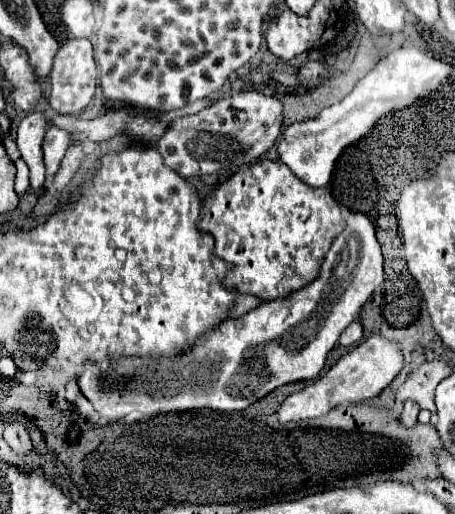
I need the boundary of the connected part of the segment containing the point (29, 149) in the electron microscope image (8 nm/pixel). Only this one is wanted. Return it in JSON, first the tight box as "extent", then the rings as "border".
{"extent":[17,113,49,191],"border":[[[43,113],[25,115],[17,127],[17,147],[21,151],[21,159],[29,167],[29,187],[33,191],[39,191],[45,181],[41,143],[43,143],[47,127],[49,123]]]}

